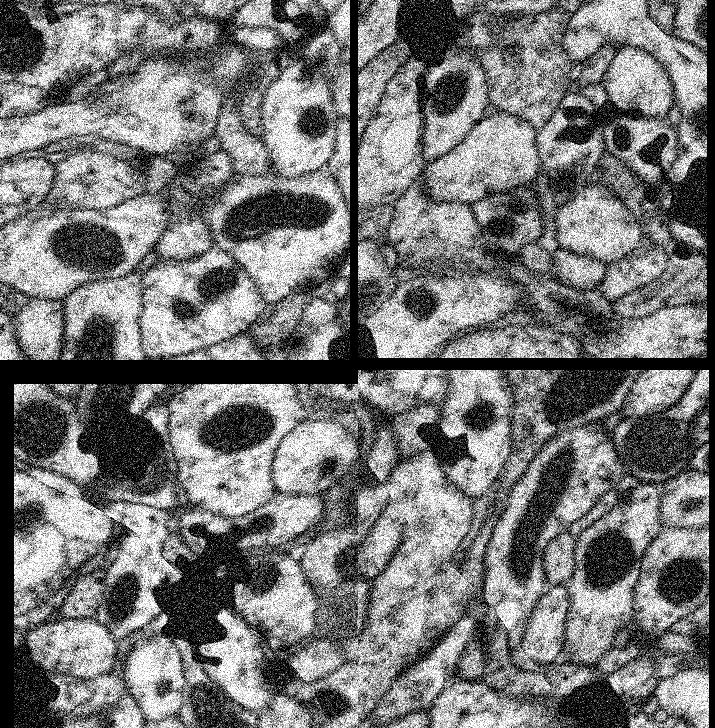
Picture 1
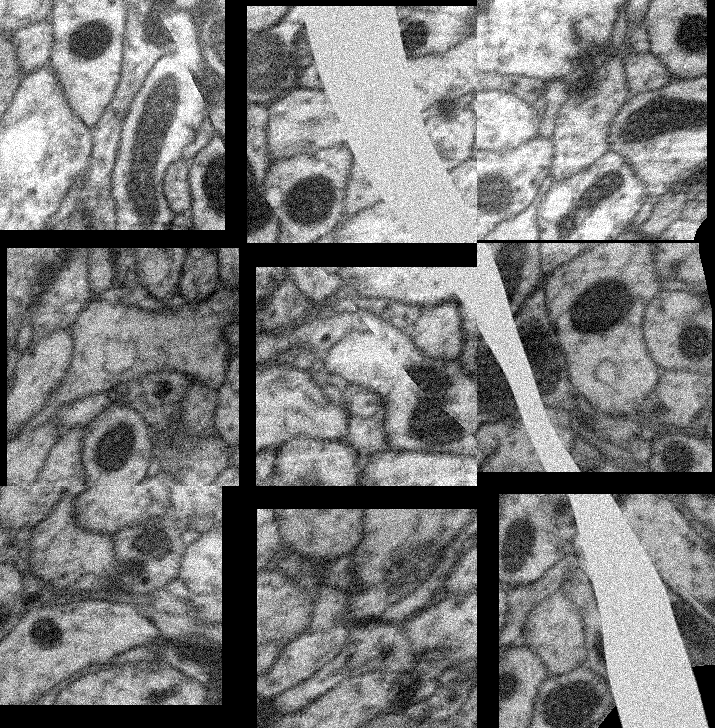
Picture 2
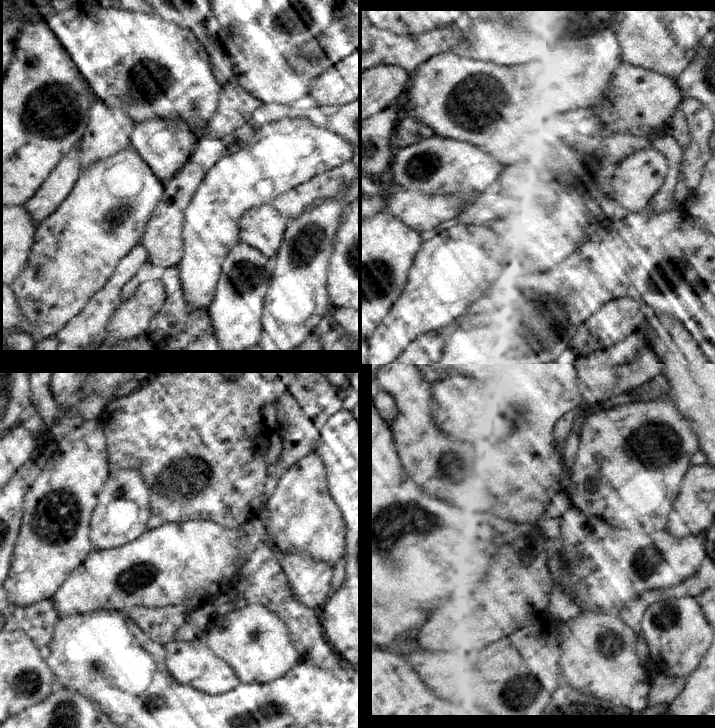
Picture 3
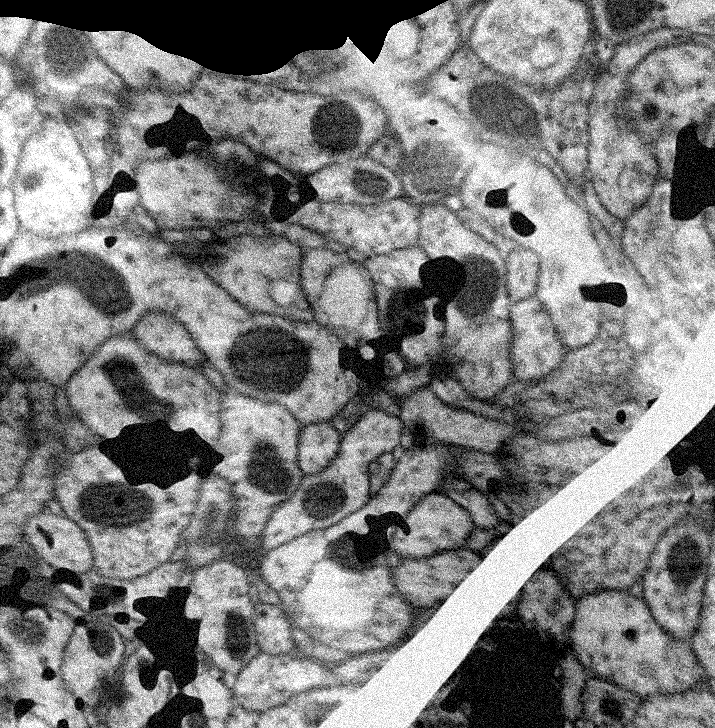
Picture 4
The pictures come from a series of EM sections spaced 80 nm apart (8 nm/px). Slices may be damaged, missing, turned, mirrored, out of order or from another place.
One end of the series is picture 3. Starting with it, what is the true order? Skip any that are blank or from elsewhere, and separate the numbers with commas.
3, 4, 1, 2

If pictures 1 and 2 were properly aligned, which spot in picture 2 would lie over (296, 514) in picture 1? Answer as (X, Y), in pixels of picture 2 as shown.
(681, 397)

